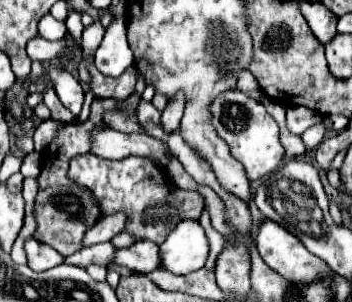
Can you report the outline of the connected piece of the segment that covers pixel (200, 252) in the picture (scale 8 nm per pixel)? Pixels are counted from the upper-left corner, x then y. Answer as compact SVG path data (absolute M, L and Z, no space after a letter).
M180 221L160 245L162 269L174 275L188 275L206 265L210 243L198 221Z

